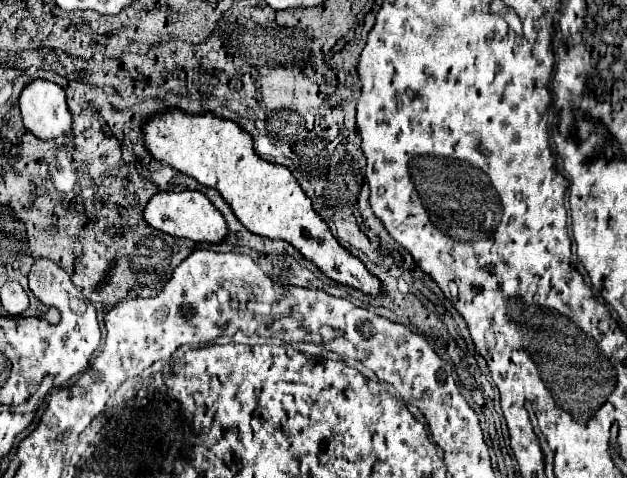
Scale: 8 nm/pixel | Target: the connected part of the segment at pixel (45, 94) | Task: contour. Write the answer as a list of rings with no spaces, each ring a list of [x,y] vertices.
[[[36,79],[22,89],[18,101],[24,127],[38,139],[66,137],[66,141],[72,141],[72,117],[66,105],[66,93],[60,85]]]

